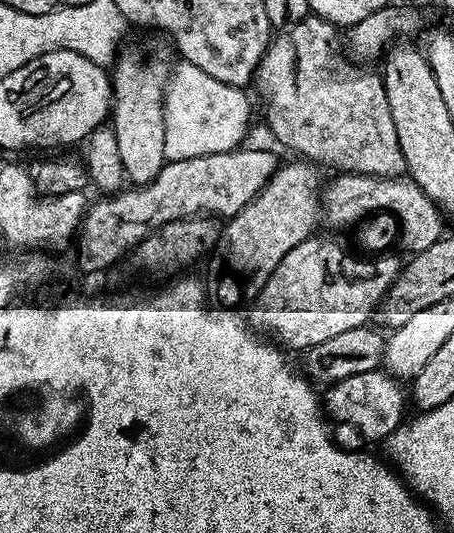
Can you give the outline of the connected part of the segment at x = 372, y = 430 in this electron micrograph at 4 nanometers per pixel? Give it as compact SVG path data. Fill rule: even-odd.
M378 367L365 370L365 374L352 374L350 378L341 378L341 382L330 385L322 393L321 403L332 421L335 419L339 424L356 428L367 440L382 442L389 434L393 434L393 430L404 424L403 411L409 408L409 392L404 381Z

